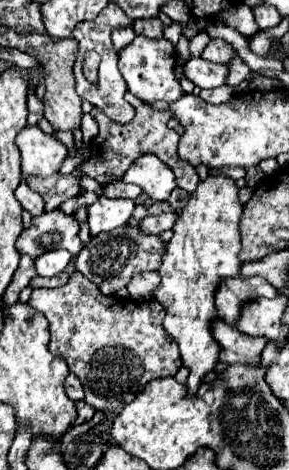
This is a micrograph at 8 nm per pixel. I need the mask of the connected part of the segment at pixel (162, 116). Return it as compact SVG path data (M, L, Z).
M135 100L135 118L131 122L127 122L127 124L113 122L105 112L101 112L97 108L91 110L91 116L99 124L99 134L93 138L91 156L89 156L89 160L85 164L81 164L81 170L85 174L89 174L91 178L95 178L99 184L105 186L109 182L121 180L121 176L127 172L127 168L131 166L133 160L137 160L143 154L157 154L157 158L161 162L165 162L173 170L179 188L183 188L187 192L193 192L197 188L197 184L199 184L197 170L191 164L181 162L179 156L177 156L179 134L167 126L169 118L173 116L169 110L155 110L149 104Z

